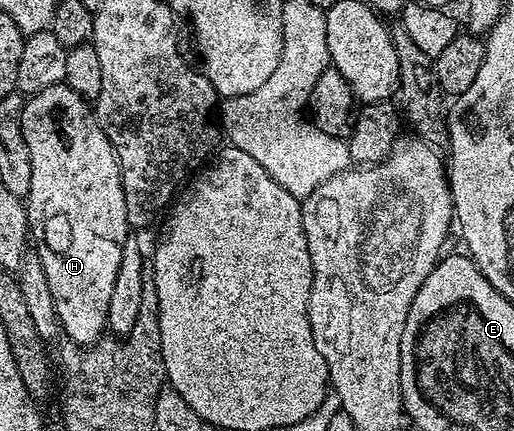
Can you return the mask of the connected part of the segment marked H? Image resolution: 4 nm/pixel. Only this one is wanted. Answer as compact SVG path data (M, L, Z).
M64 82L40 90L23 103L22 133L32 158L32 186L24 198L30 235L33 243L38 243L36 251L44 266L48 287L52 289L61 331L74 343L71 345L96 344L108 328L106 319L112 285L116 282L116 270L120 270L122 247L131 231L125 214L121 166L91 105Z

